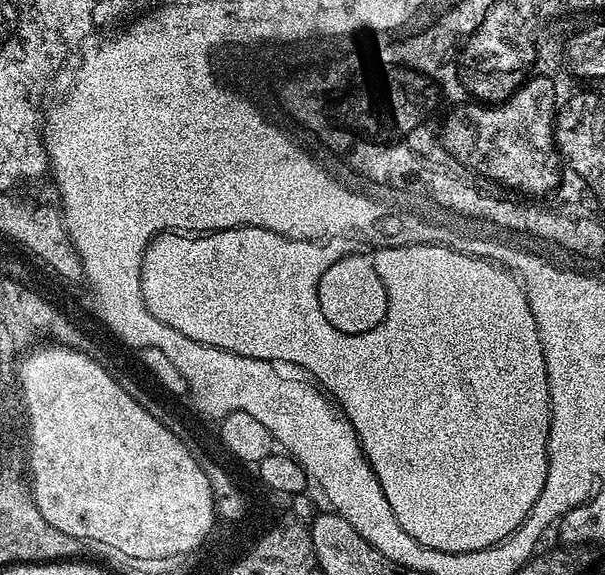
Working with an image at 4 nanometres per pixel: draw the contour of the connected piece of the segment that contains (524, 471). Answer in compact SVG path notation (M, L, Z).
M221 228L203 234L161 232L155 236L140 262L140 289L146 310L166 322L178 334L186 334L208 348L221 348L236 356L259 360L281 360L295 364L303 370L335 403L350 422L354 434L360 440L360 448L374 470L398 526L422 542L430 550L439 552L473 552L486 550L505 540L530 514L530 506L538 502L542 486L546 486L548 469L548 435L552 421L552 403L548 397L546 362L540 349L534 314L526 302L520 281L507 268L484 259L471 256L441 244L400 244L397 248L380 246L375 249L376 264L360 252L340 256L320 272L320 277L308 276L309 241L292 240L265 228Z

